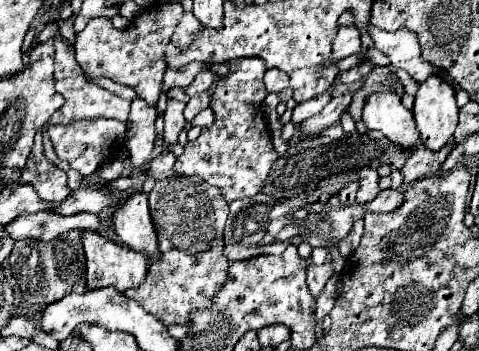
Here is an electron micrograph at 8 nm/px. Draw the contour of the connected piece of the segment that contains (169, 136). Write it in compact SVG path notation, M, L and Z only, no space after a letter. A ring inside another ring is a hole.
M168 99L168 107L166 107L166 111L164 111L164 133L162 133L166 145L176 143L178 133L180 133L180 131L184 129L184 125L186 125L186 119L184 119L184 115L182 115L182 113L184 113L184 107L186 107L186 103L176 101L176 99Z

